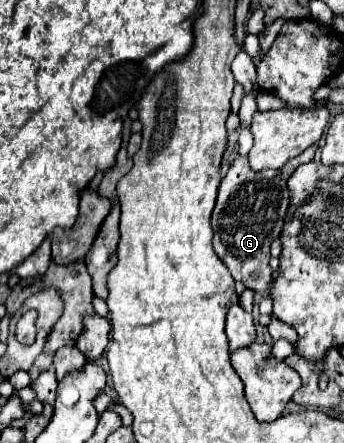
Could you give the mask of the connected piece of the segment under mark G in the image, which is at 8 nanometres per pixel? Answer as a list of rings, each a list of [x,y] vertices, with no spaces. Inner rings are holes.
[[[314,143],[296,159],[290,159],[290,163],[286,163],[280,171],[254,173],[248,165],[248,159],[238,157],[230,165],[226,177],[222,179],[216,207],[212,213],[214,251],[228,267],[234,281],[242,281],[248,289],[256,293],[262,293],[268,289],[268,285],[272,285],[272,269],[268,265],[270,243],[280,237],[284,221],[286,221],[286,211],[288,211],[286,181],[298,165],[314,159],[314,153],[318,147],[320,145]]]

